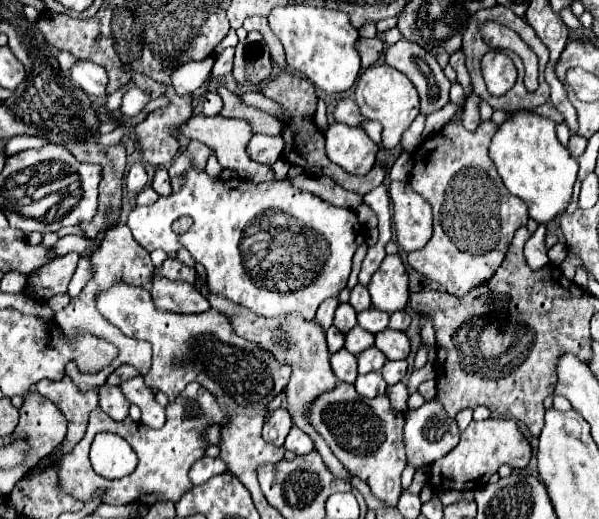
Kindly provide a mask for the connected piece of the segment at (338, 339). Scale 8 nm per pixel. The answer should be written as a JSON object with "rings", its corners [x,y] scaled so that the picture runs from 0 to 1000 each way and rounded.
{"rings":[[[549,630],[549,638],[546,638],[546,665],[549,665],[549,680],[563,680],[576,665],[576,645],[563,630]]]}

